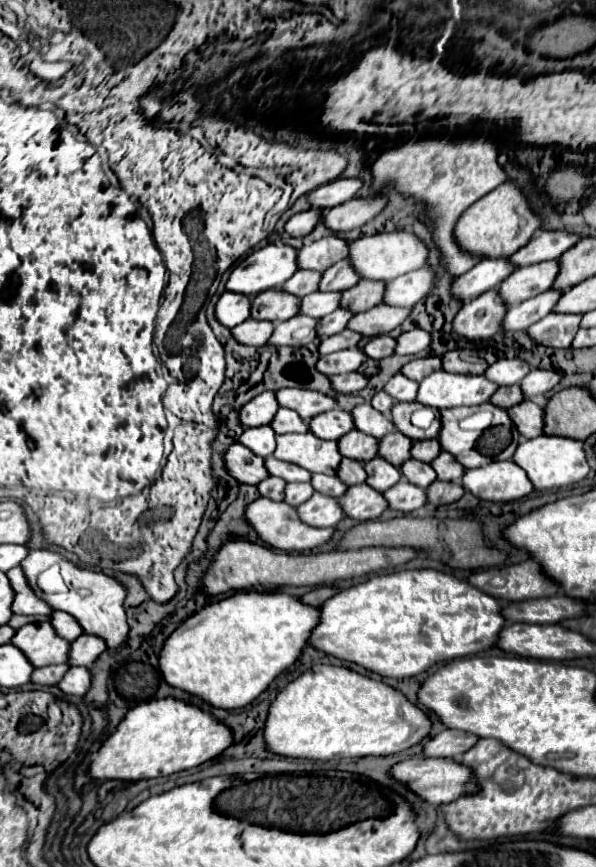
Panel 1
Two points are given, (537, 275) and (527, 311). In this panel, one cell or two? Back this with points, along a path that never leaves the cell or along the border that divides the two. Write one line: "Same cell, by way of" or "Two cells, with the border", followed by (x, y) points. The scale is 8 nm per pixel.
Two cells, with the border (508, 307), (521, 304), (523, 301), (536, 297), (552, 288)

